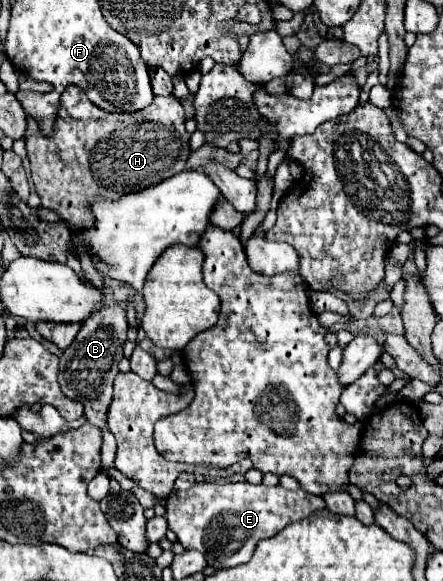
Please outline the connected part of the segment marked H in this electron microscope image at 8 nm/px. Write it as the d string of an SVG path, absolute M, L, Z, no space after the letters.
M69 86L61 96L59 118L55 122L55 134L45 138L41 130L35 136L27 138L27 154L31 162L31 176L41 196L41 206L53 210L61 220L73 228L91 226L93 216L89 204L93 200L117 200L127 192L137 192L147 186L155 186L165 178L171 178L185 170L189 156L189 134L185 130L185 110L181 102L171 96L155 96L153 104L145 110L131 114L111 114L95 104L91 104L85 92L77 86Z

